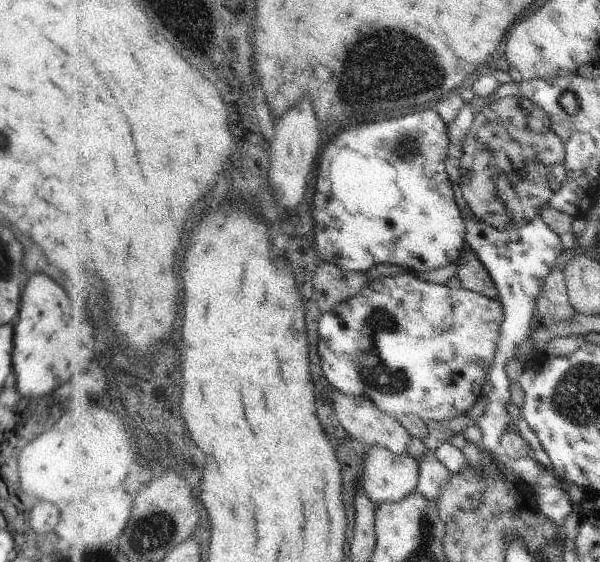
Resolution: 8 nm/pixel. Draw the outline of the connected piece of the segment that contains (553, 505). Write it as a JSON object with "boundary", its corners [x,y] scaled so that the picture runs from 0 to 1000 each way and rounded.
{"boundary":[[[893,865],[888,870],[887,884],[892,888],[892,897],[897,907],[903,911],[910,922],[915,922],[925,936],[938,941],[938,932],[945,916],[958,906],[948,879],[932,865],[905,868]]]}

